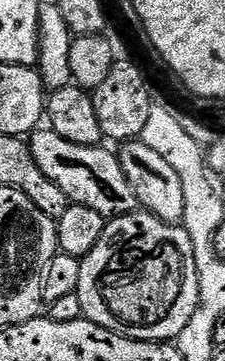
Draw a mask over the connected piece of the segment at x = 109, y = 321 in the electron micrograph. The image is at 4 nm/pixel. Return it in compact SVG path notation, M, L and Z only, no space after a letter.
M137 210L128 212L124 216L111 217L104 225L102 238L98 238L98 246L94 246L94 250L90 250L90 254L84 256L84 259L80 261L80 265L82 266L82 275L78 278L76 297L82 302L83 319L94 322L114 334L126 337L128 340L175 341L176 336L180 335L182 330L185 329L186 322L190 321L199 306L198 272L195 269L194 246L191 245L190 234L180 224L167 224L149 212Z

